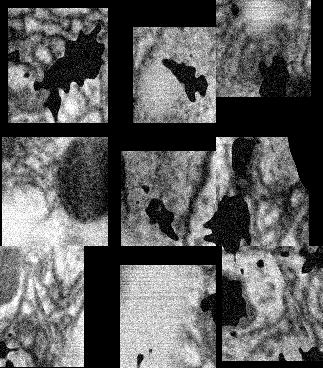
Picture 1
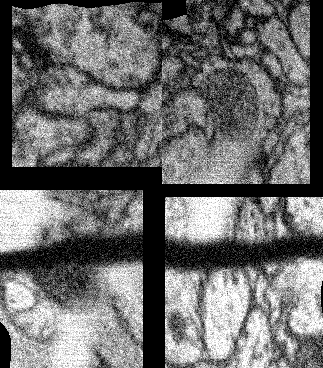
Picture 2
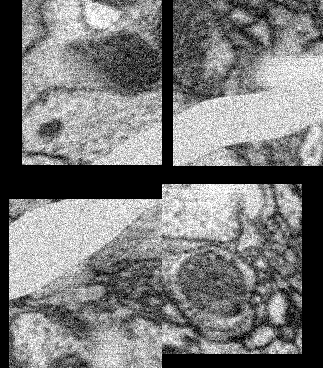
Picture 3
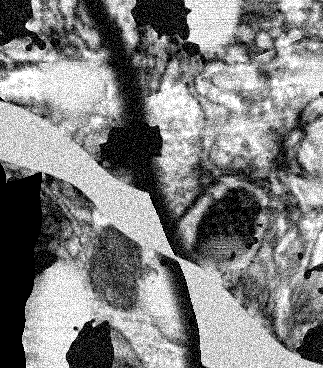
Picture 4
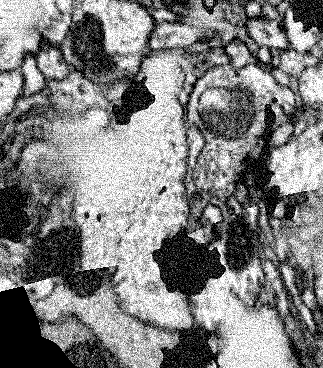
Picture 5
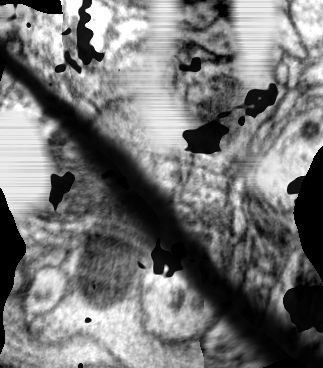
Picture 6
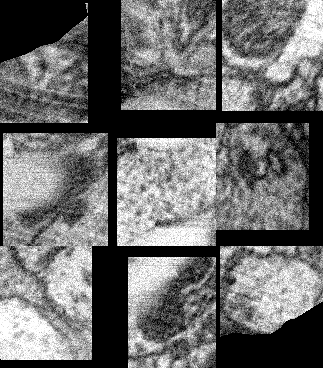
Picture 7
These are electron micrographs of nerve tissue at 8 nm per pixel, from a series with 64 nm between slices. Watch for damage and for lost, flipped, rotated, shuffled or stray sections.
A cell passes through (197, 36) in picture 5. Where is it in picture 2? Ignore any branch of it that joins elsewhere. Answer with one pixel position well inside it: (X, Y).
(167, 68)

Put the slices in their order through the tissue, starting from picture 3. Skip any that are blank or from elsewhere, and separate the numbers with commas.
3, 2, 6, 5, 1, 4, 7

